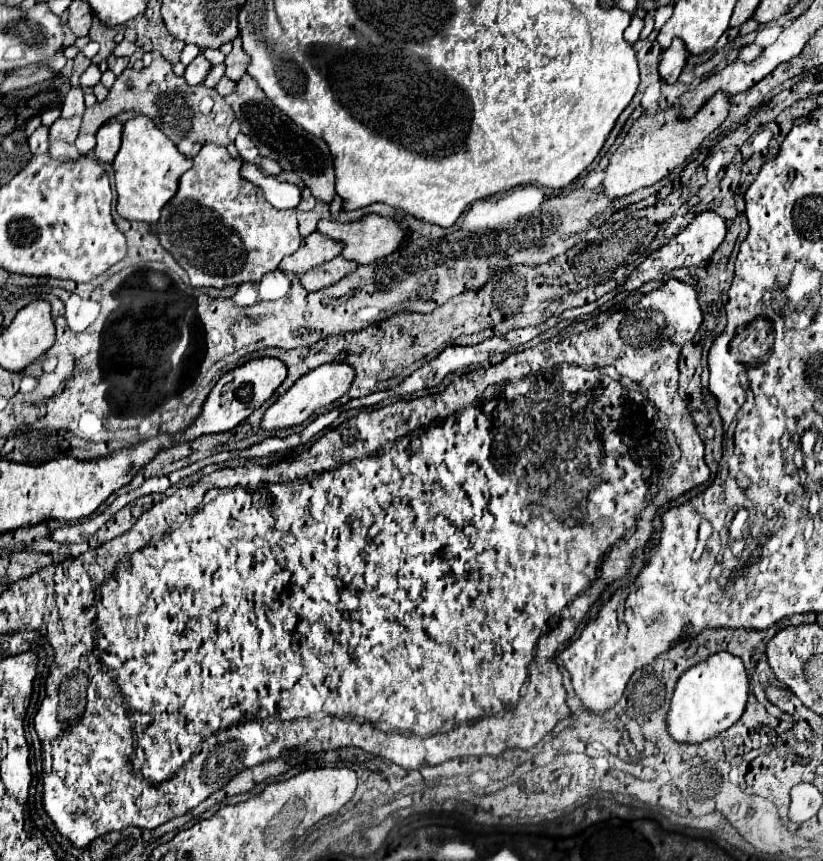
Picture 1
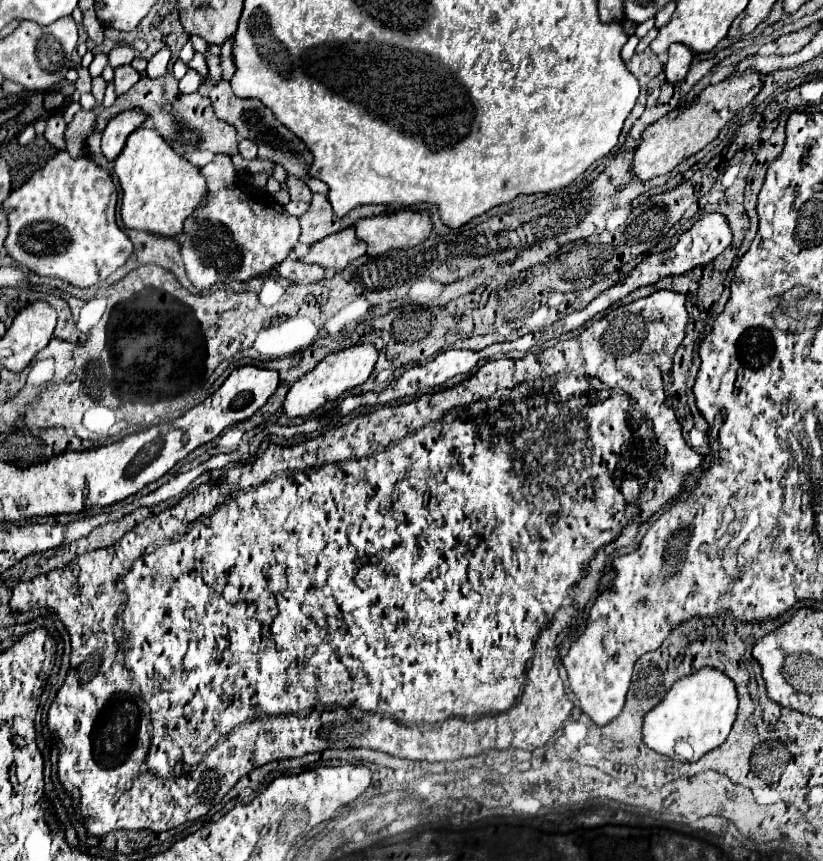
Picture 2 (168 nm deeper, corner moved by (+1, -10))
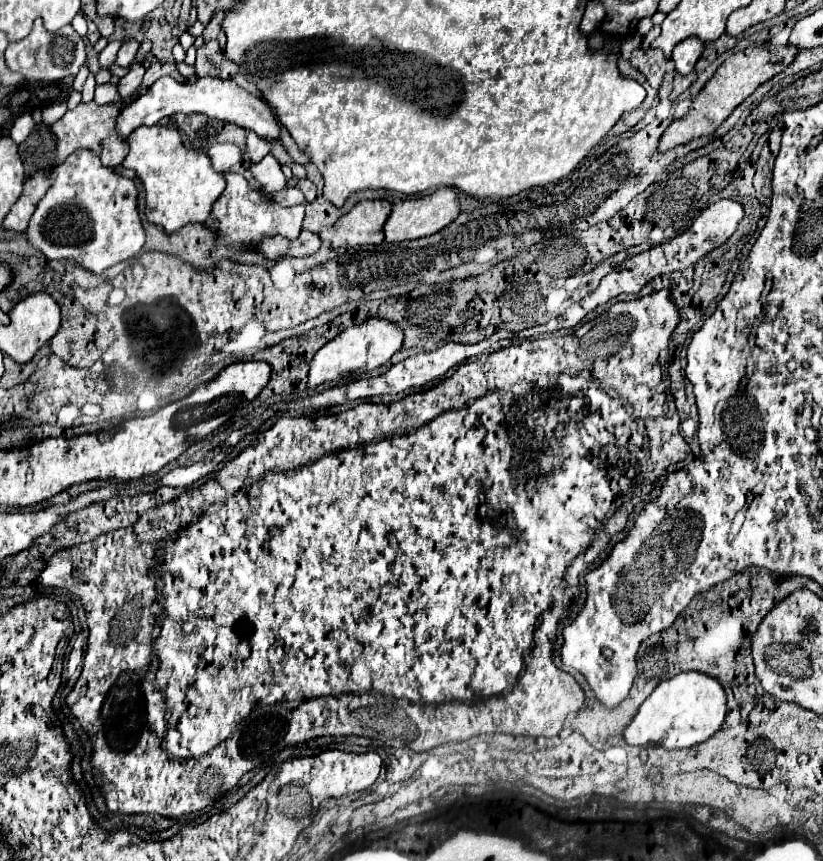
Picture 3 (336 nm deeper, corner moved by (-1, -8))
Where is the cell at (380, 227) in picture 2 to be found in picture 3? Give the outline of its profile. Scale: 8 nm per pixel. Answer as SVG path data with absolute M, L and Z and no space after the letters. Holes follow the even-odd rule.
M440 188L434 194L422 196L422 198L406 198L392 206L392 212L384 224L384 242L404 242L404 240L416 240L430 234L440 232L446 224L456 220L458 216L458 202L456 202L458 190Z

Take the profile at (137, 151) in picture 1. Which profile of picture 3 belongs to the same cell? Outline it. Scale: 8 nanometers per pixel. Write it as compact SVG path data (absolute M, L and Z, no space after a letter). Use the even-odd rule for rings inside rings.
M140 126L128 138L128 154L122 162L124 168L136 172L144 186L146 220L158 224L172 234L186 224L204 224L210 218L210 206L222 194L226 182L222 174L214 172L210 158L182 146L180 134L172 126Z

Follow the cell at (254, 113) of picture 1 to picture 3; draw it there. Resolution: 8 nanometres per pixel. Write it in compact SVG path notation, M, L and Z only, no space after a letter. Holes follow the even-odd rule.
M210 40L198 48L196 56L196 76L200 78L234 78L238 74L238 66L230 62L218 48L218 42Z

